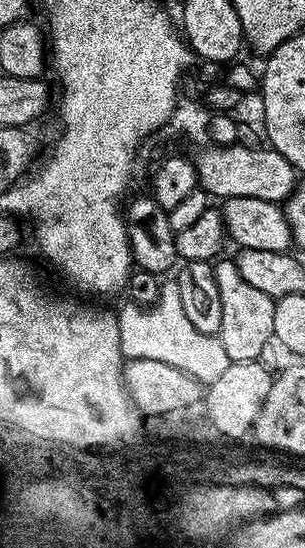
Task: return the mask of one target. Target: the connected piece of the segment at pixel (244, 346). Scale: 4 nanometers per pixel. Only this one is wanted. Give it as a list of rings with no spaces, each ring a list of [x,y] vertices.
[[[232,257],[224,258],[213,266],[219,301],[223,304],[223,324],[219,337],[230,362],[252,362],[262,357],[265,345],[273,338],[275,299],[267,296],[267,292],[259,292],[259,288],[247,284],[236,261]]]

